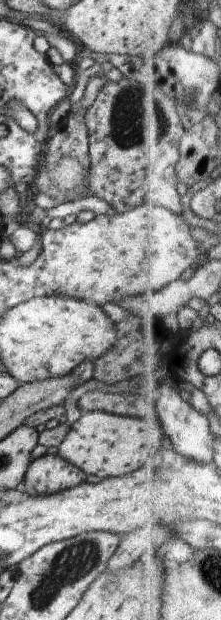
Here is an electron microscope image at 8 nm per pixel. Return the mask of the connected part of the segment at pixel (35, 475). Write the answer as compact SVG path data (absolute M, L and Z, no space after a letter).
M45 453L29 463L23 483L28 495L48 495L76 487L86 481L86 476L60 455Z

